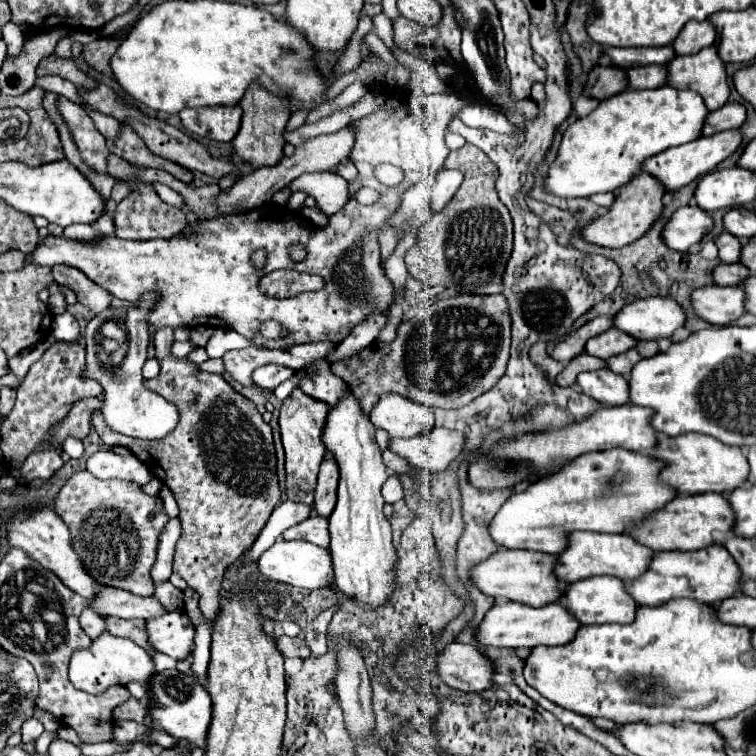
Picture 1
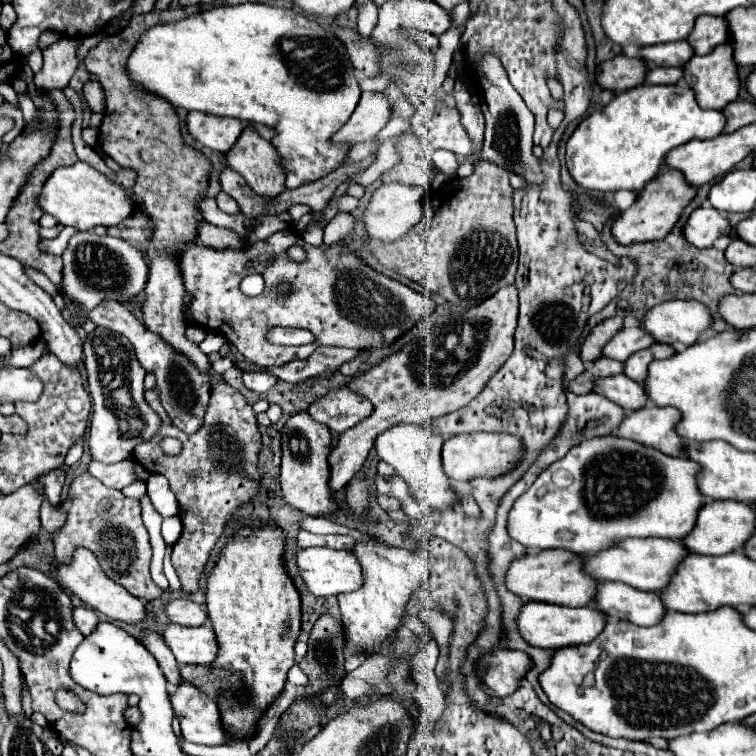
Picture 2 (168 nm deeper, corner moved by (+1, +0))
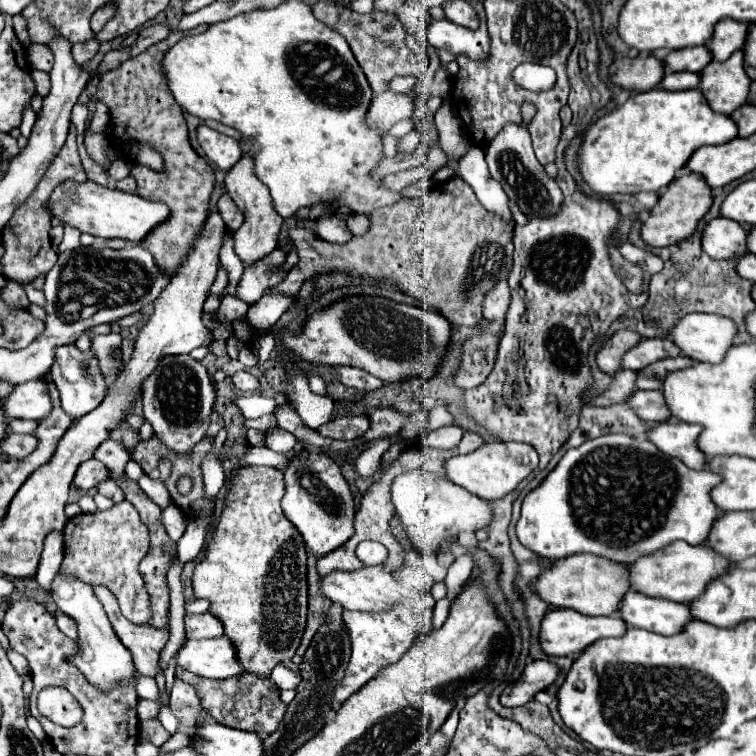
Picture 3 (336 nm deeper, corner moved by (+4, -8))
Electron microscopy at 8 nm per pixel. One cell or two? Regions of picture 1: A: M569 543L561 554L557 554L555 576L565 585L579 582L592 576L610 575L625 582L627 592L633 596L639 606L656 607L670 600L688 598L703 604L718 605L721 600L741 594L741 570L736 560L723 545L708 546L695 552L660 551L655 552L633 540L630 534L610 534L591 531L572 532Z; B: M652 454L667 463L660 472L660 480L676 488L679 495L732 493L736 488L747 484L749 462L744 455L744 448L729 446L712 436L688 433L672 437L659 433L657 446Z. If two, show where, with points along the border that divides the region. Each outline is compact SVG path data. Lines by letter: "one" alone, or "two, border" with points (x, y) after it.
A: two, border (655, 552), (648, 564), (647, 570), (636, 579), (625, 583)
B: one

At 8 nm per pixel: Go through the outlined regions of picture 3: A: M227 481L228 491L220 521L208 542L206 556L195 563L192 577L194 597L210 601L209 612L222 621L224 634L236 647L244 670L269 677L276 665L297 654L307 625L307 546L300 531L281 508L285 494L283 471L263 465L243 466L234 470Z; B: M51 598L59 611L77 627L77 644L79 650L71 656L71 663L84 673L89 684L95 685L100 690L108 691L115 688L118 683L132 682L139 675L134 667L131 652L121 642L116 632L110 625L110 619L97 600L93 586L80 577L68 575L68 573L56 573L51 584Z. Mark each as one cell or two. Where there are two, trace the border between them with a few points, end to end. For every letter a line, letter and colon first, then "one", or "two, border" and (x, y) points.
A: one
B: one

